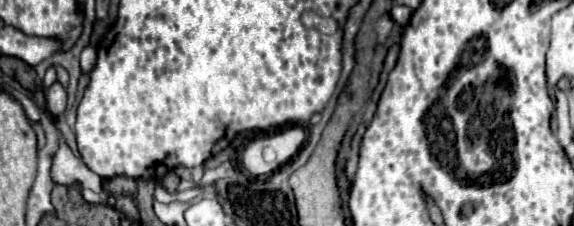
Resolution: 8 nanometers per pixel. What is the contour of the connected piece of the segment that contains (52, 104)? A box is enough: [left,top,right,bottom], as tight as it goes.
[46,82,66,118]

